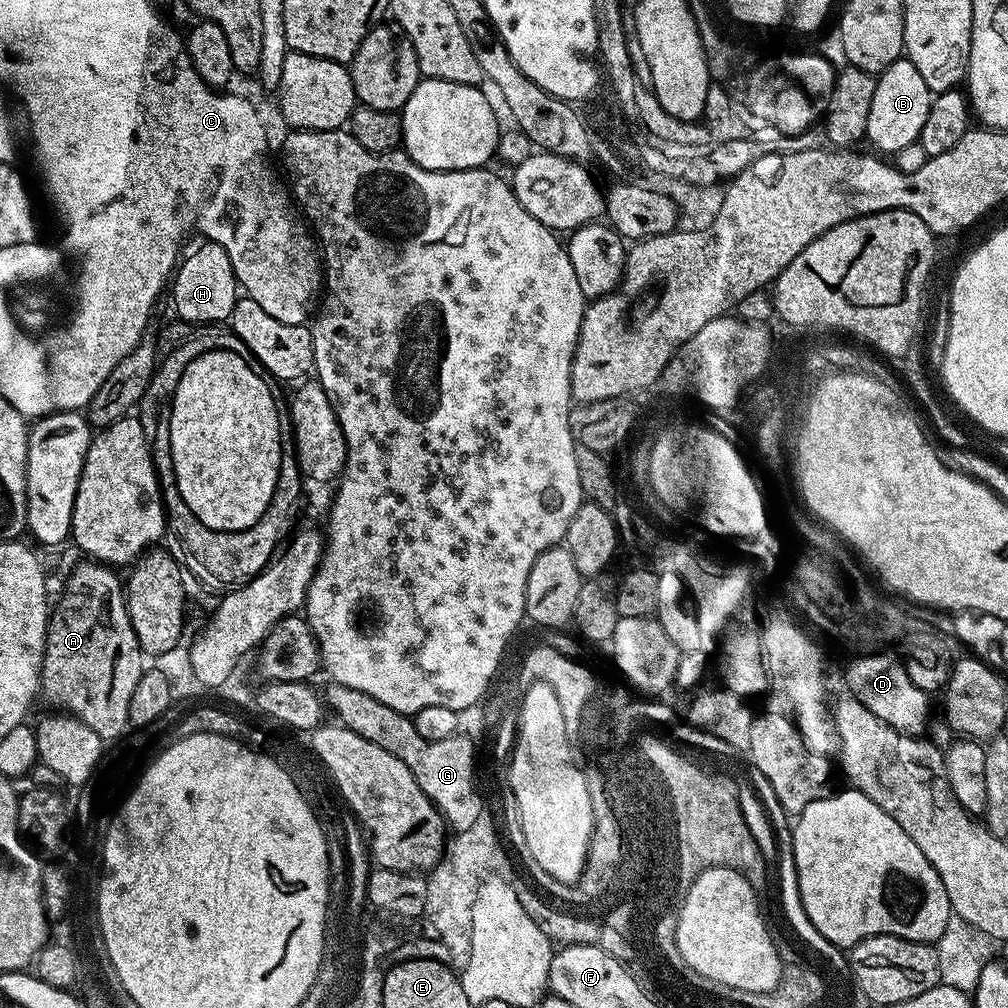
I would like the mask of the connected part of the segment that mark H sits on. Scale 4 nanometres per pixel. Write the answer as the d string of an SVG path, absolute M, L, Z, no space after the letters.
M205 242L201 248L186 256L179 261L170 280L170 297L177 306L177 317L188 324L208 324L204 326L219 325L216 324L219 320L227 321L238 299L238 285L230 254L226 254L220 244Z

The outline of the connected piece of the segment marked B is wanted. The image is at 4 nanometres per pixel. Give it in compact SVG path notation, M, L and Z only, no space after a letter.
M907 58L895 60L889 68L876 76L876 89L874 90L874 102L870 102L870 118L866 122L868 131L867 143L872 143L877 153L889 154L898 153L903 147L910 146L911 143L919 141L922 134L922 126L926 126L926 114L930 114L934 93L926 86L926 78L918 74L918 66Z

